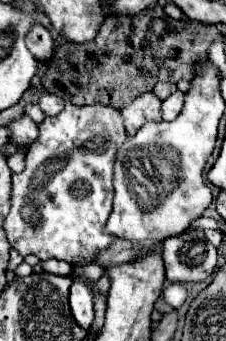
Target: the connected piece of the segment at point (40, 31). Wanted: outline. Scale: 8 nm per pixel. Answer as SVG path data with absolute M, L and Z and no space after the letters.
M35 25L35 27L29 31L27 47L29 47L29 51L31 51L39 61L47 61L47 59L53 57L55 41L53 41L51 33L49 33L43 25Z

